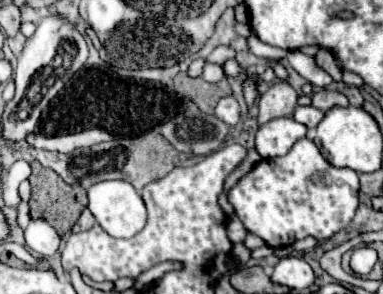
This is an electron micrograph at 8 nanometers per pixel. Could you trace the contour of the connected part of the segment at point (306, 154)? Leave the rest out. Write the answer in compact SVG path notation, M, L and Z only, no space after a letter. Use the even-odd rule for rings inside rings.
M302 137L286 155L258 161L228 191L228 203L234 207L246 231L258 235L268 247L276 249L304 237L324 241L348 227L360 203L358 191L360 181L356 171L330 165L314 141Z

